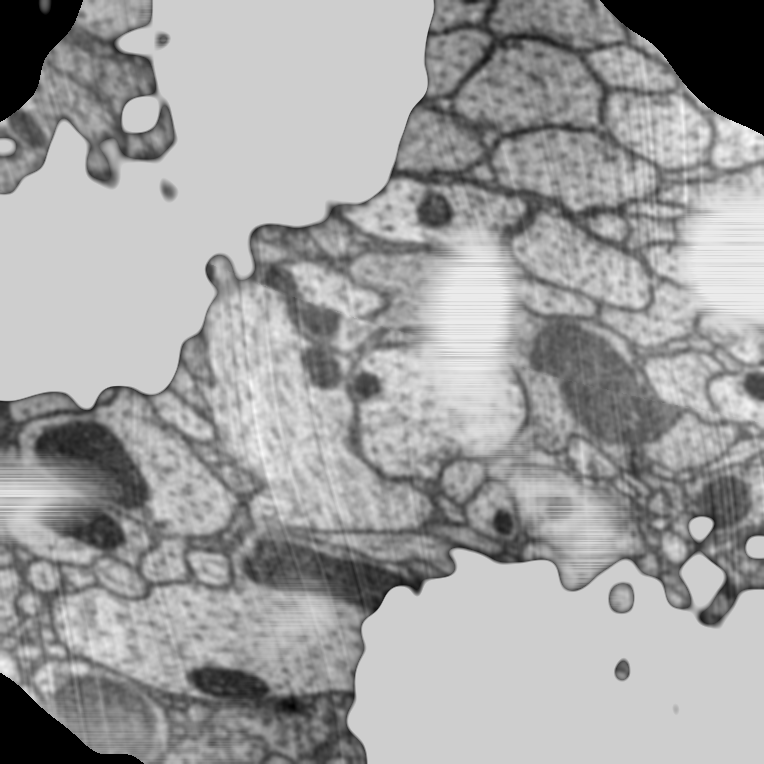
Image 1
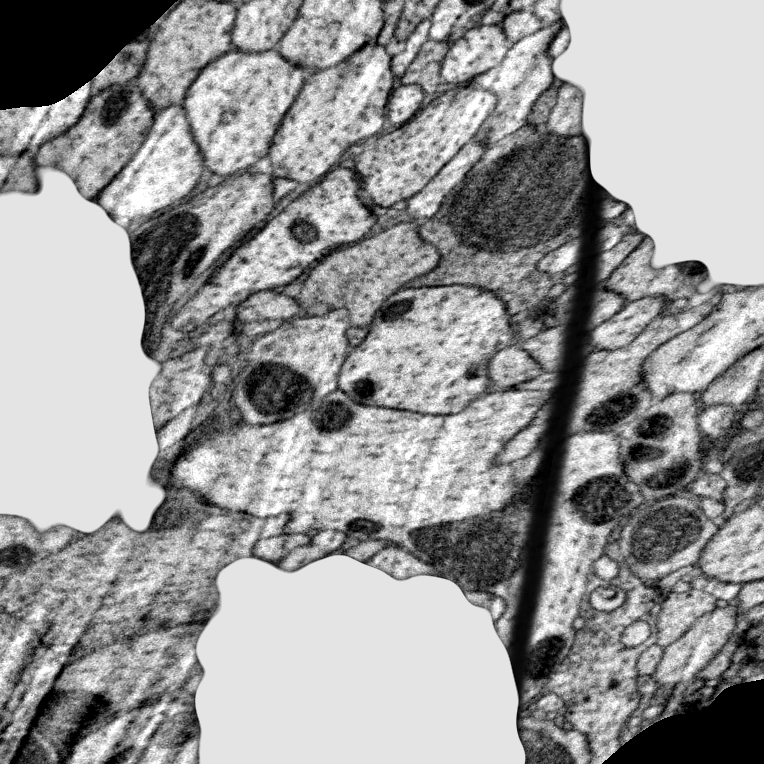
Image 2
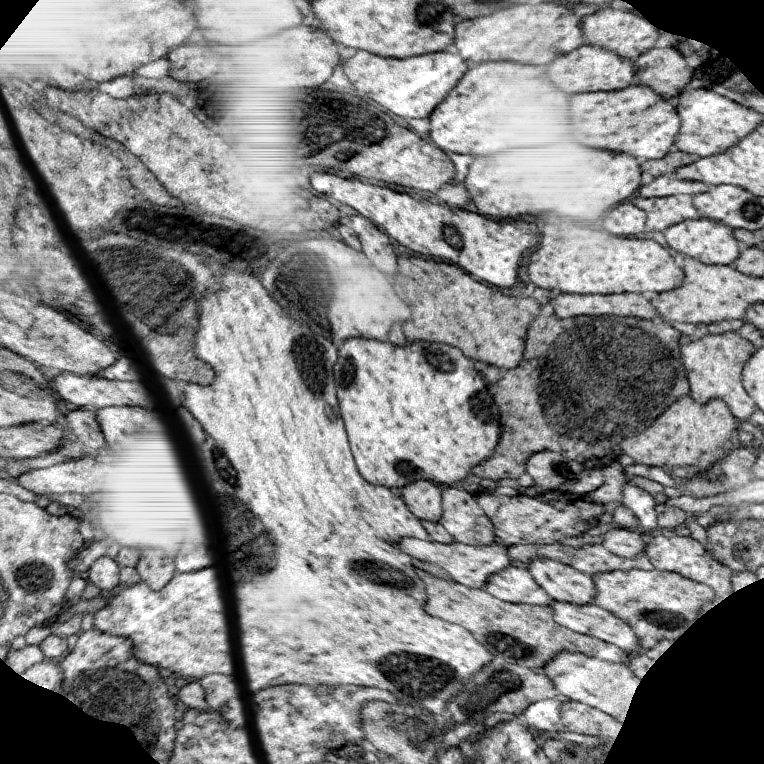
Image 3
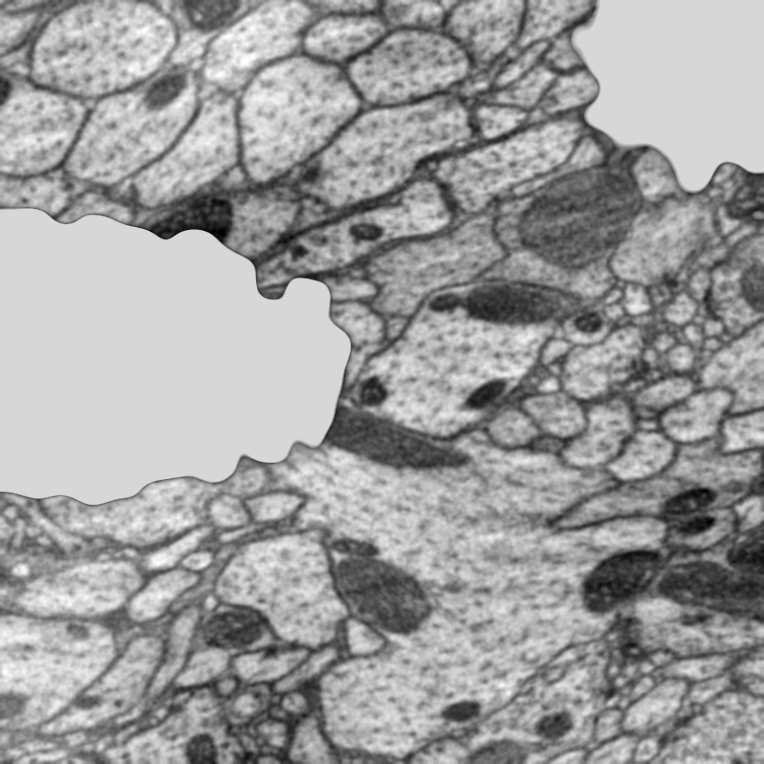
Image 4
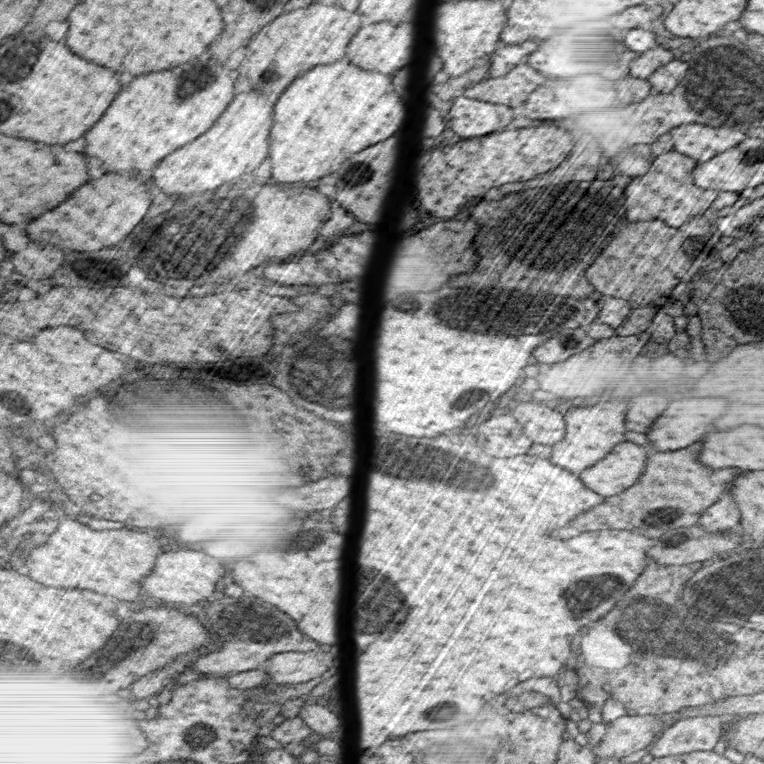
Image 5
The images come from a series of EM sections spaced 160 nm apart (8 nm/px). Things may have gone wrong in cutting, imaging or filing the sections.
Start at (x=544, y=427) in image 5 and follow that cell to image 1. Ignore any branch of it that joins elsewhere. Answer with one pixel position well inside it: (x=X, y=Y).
(x=491, y=511)

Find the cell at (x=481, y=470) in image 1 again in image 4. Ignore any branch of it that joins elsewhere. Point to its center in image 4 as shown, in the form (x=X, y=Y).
(x=511, y=429)

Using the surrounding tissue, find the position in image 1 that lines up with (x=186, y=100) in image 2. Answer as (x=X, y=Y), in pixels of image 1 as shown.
(x=485, y=43)

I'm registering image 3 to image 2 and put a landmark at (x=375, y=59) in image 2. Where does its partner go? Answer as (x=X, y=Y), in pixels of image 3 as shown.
(x=642, y=169)

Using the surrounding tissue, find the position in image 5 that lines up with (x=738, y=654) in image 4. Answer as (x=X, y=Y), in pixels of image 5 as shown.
(x=689, y=707)

